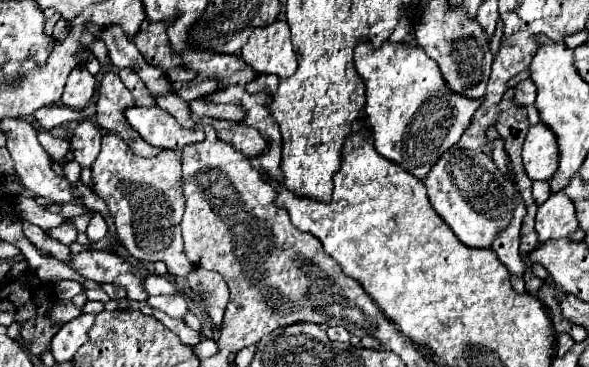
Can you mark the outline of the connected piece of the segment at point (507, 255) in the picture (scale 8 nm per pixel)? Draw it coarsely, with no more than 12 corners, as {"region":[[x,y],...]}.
{"region":[[518,196],[514,218],[506,232],[494,240],[498,260],[522,276],[526,266],[520,258],[520,224],[526,206]]}

